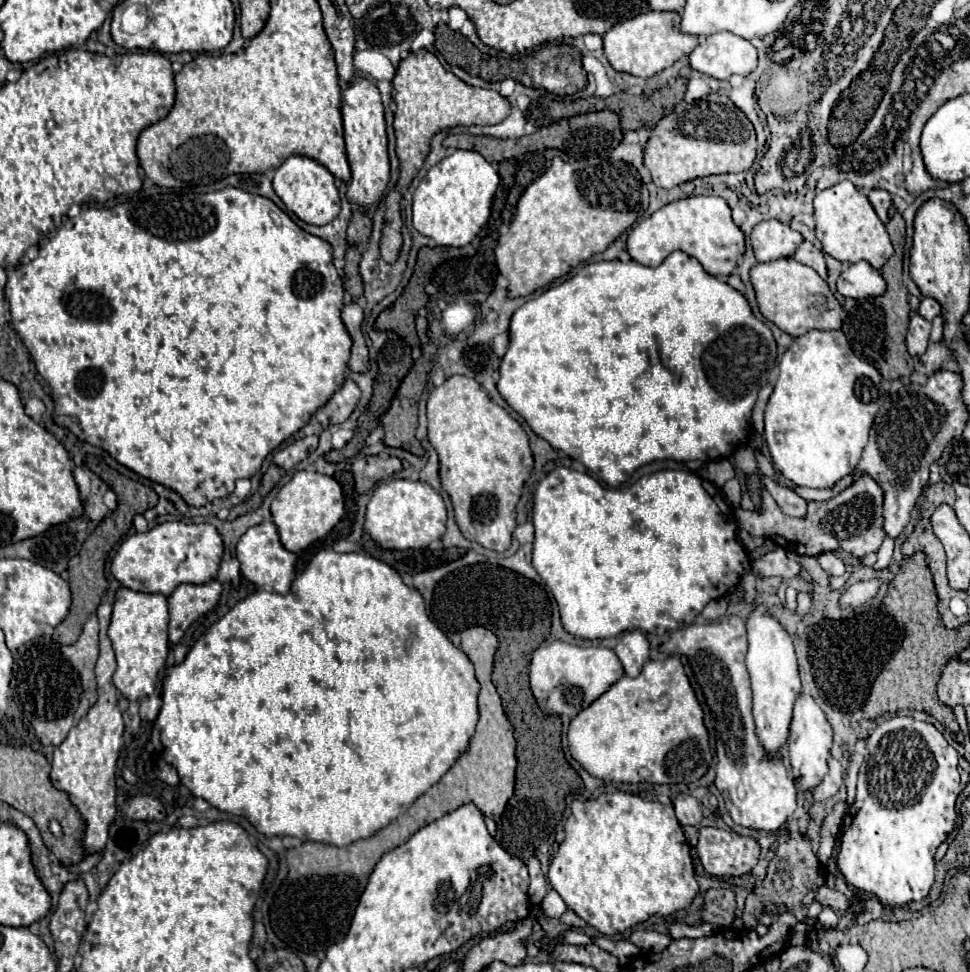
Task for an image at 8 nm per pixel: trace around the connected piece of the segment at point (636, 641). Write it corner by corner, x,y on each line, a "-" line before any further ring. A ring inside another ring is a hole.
626,631
618,637
618,645
614,647
624,671
628,677
638,677
642,665
650,657
650,643
640,631

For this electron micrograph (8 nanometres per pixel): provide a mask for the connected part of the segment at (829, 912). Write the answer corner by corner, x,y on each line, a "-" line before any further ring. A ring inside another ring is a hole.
826,907
817,917
818,923
822,926
814,925
815,929
826,929
836,927
838,923
838,917
835,911
829,907

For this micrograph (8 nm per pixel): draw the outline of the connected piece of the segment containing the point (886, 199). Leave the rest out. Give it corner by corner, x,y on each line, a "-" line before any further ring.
870,189
870,191
866,191
866,197
870,199
870,203
872,203
876,215
880,217
880,221
886,223
888,221
888,209
892,205
890,193
884,191
884,189

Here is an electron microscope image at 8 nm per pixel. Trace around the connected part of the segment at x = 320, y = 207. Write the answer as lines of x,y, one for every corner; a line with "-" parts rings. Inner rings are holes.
292,155
288,157
274,173
272,179
274,193
282,199
286,209
294,213
298,219
310,225
326,225
340,213
340,195
334,185
332,173
322,167
318,161
304,157
304,155

